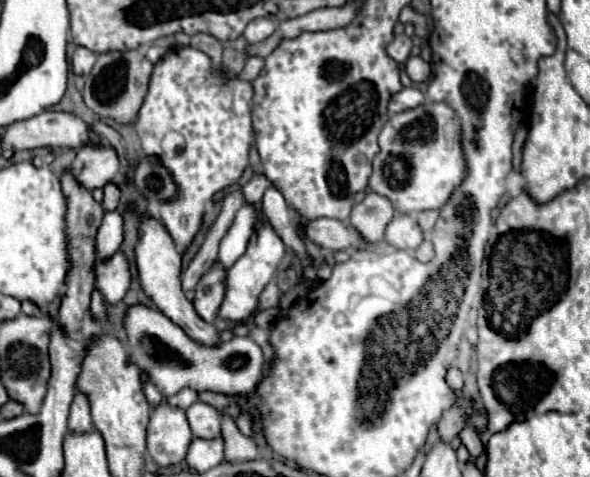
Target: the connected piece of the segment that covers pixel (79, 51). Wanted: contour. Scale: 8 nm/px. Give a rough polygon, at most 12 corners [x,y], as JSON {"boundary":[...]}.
{"boundary":[[77,47],[71,65],[77,75],[89,75],[95,53]]}

